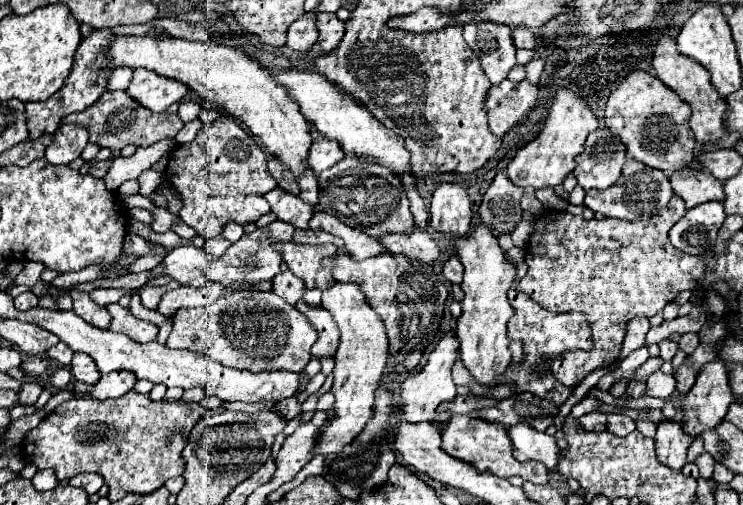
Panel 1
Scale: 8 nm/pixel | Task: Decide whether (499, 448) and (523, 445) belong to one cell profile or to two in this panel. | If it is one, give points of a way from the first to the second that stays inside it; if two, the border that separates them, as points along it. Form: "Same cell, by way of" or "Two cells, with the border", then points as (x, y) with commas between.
Two cells, with the border (507, 429), (508, 438), (513, 448), (512, 452), (516, 460), (520, 462), (537, 460), (545, 464), (549, 470)

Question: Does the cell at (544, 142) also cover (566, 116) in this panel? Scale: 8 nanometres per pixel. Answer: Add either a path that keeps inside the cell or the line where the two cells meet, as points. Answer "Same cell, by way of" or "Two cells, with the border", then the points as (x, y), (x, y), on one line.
Same cell, by way of (555, 127)

